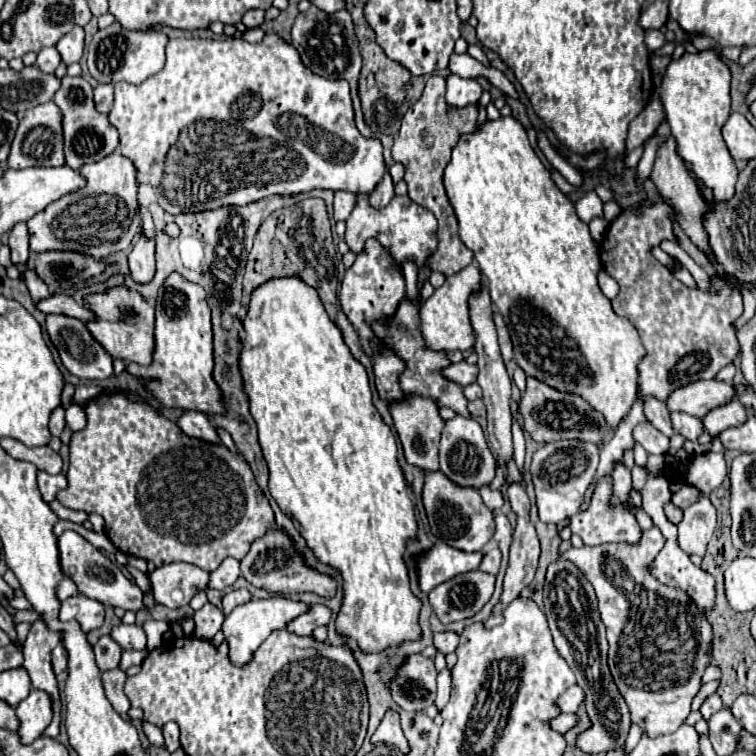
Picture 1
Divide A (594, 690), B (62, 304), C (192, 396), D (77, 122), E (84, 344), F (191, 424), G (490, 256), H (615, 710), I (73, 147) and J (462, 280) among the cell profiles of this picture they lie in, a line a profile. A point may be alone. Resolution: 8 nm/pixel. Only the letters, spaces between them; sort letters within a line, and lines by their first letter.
A H
B
C
D I
E
F
G
J

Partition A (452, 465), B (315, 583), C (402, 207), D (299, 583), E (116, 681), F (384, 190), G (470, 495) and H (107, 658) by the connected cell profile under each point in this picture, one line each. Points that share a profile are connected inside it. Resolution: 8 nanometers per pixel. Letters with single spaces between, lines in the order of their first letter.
A
B D
C
E
F
G
H

